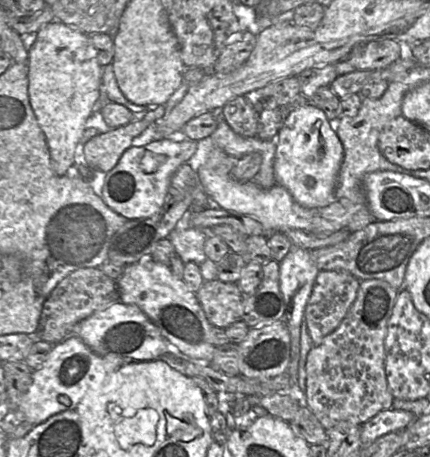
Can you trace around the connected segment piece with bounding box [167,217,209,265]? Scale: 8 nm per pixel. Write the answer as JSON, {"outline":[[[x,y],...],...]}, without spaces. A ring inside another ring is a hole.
{"outline":[[[184,217],[167,238],[184,264],[194,262],[200,265],[206,260],[204,244],[209,231],[199,228],[187,229],[188,227],[190,227],[188,217]]]}

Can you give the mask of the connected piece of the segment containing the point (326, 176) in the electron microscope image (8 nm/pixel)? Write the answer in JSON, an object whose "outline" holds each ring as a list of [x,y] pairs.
{"outline":[[[307,102],[288,112],[276,136],[274,173],[276,184],[286,188],[299,205],[321,208],[335,200],[342,160],[342,145],[322,110]]]}

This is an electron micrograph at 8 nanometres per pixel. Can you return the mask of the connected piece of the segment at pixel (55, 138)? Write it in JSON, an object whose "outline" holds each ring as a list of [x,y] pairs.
{"outline":[[[54,20],[35,35],[34,43],[28,51],[28,68],[30,103],[45,134],[52,167],[57,175],[66,175],[68,169],[76,164],[85,123],[97,108],[101,96],[103,66],[97,60],[96,49],[88,34]]]}

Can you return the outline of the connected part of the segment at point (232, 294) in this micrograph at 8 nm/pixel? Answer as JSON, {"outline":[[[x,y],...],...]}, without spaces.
{"outline":[[[204,281],[196,297],[213,327],[225,329],[242,318],[246,295],[236,283]]]}

